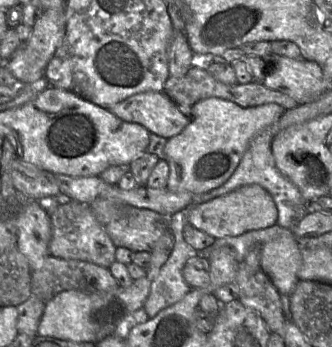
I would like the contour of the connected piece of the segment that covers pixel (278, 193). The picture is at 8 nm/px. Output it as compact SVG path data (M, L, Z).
M276 124L268 126L259 132L250 142L247 150L242 156L237 168L231 177L220 187L205 193L205 200L211 200L215 197L224 195L248 184L258 184L268 191L273 198L278 211L277 224L283 228L291 229L295 226L307 213L308 202L302 197L298 187L284 176L276 167L273 157L271 142L272 134L270 129Z

